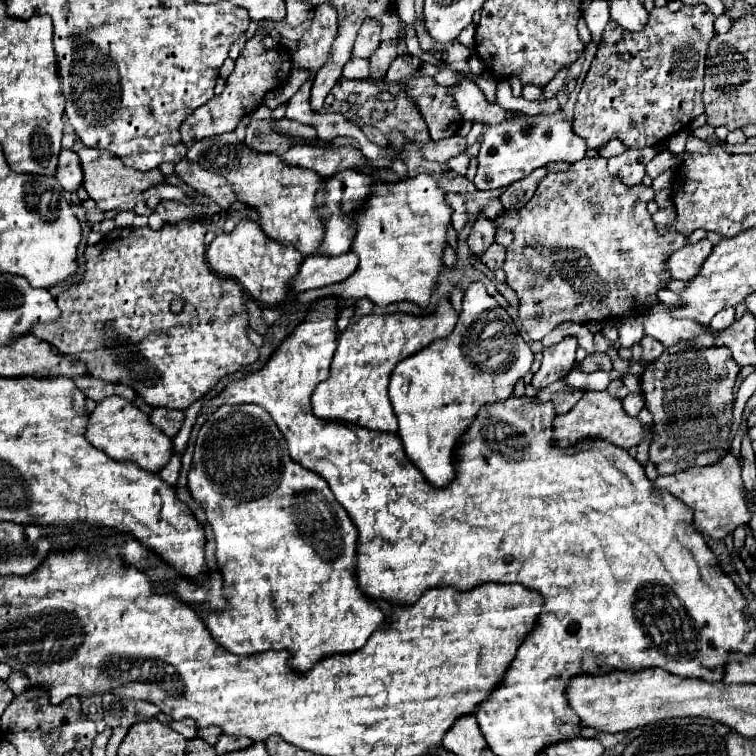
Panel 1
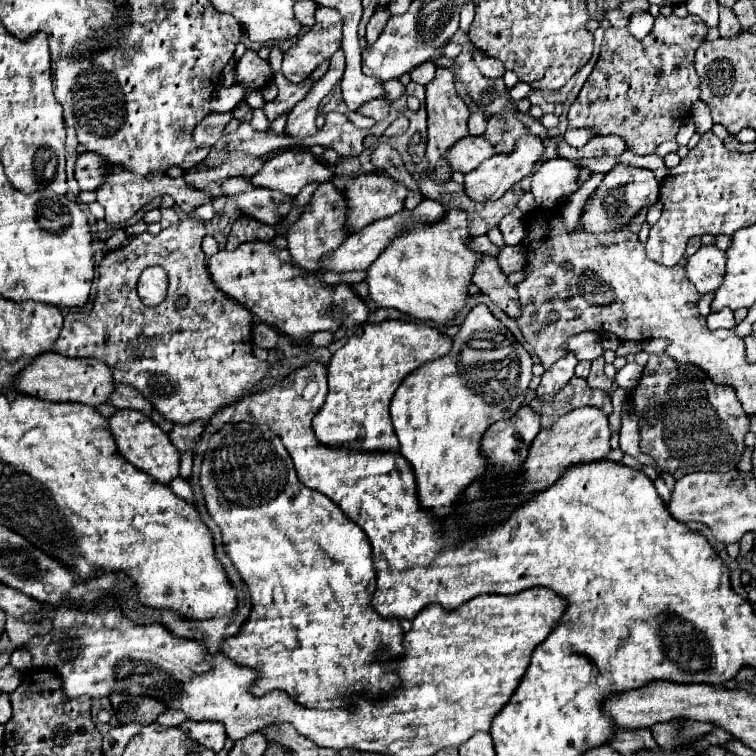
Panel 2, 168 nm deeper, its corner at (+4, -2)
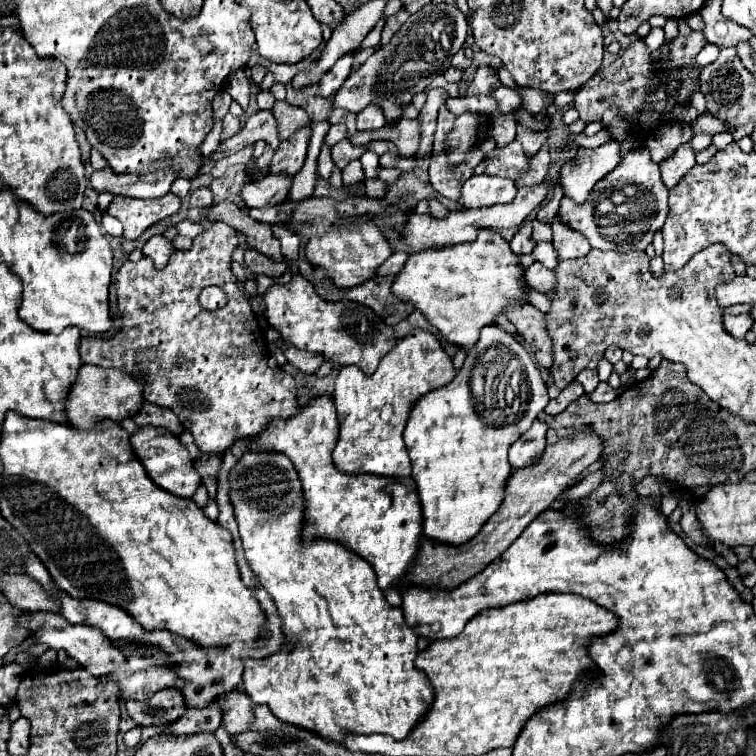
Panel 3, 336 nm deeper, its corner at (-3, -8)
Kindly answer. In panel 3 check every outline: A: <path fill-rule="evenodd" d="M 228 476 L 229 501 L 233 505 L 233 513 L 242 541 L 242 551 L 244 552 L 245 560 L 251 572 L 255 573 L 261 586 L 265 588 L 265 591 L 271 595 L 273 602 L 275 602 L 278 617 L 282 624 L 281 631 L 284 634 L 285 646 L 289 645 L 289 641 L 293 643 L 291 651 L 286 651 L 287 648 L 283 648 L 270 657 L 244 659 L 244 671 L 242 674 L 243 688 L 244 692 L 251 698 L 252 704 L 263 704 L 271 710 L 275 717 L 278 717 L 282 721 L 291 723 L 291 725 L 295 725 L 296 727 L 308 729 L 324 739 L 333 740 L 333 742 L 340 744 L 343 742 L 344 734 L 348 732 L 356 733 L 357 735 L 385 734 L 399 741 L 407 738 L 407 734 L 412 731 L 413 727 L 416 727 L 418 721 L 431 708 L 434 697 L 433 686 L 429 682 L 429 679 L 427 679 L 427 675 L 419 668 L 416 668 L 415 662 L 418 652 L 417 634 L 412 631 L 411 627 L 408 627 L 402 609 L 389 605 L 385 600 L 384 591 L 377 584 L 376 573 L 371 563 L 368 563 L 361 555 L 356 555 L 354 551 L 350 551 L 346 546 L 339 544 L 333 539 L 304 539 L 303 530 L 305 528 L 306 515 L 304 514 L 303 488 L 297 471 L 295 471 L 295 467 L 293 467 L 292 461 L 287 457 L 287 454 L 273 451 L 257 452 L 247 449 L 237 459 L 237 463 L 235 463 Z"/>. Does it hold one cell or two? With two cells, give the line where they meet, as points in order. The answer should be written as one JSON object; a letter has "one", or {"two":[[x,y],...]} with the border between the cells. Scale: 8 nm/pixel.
{"A":"one"}

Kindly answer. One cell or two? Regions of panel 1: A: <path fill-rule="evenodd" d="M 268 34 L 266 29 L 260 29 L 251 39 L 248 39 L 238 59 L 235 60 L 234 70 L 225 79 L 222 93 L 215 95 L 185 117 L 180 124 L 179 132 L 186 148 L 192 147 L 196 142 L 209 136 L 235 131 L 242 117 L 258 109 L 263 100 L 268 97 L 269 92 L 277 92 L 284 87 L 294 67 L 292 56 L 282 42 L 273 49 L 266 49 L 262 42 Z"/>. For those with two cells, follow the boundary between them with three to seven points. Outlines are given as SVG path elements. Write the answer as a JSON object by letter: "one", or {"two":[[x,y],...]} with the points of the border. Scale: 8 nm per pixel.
{"A":"one"}

